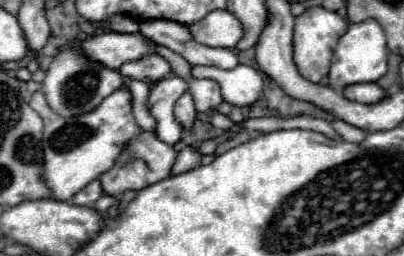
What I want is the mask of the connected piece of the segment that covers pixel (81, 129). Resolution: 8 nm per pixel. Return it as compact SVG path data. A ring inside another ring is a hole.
M125 87L113 91L113 95L105 97L101 101L101 107L95 107L93 111L89 111L85 115L77 115L77 117L69 117L69 119L59 117L47 105L47 99L41 91L31 95L29 105L43 117L43 123L45 123L43 179L53 189L53 197L59 201L69 201L87 183L91 183L93 179L97 179L105 171L109 171L109 167L113 167L113 163L117 161L117 157L121 155L125 145L129 143L129 139L141 135L141 127L137 125L133 111L131 111L131 93Z

